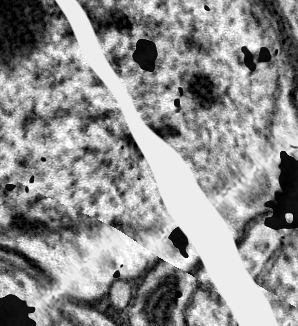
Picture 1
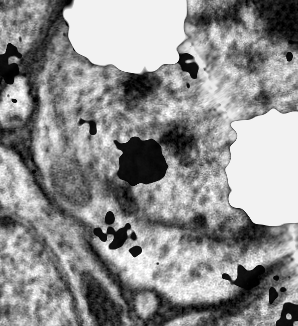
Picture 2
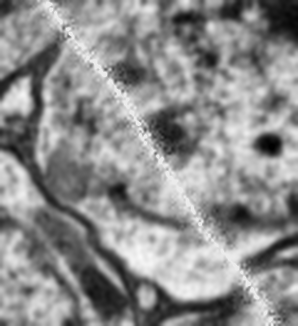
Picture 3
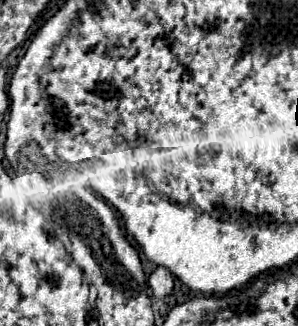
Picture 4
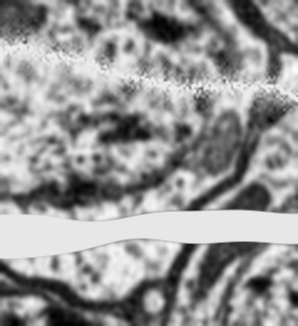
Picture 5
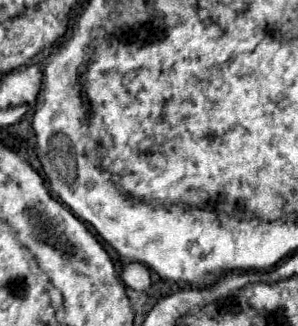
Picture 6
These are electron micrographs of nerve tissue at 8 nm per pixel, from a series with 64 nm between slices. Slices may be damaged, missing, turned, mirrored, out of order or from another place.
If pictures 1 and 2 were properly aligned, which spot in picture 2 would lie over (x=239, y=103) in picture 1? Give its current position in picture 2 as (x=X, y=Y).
(x=92, y=101)

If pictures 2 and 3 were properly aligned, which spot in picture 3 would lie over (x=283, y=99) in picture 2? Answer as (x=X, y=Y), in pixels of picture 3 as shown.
(x=293, y=103)

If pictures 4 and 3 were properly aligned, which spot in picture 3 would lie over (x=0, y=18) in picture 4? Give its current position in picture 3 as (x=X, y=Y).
(x=32, y=21)

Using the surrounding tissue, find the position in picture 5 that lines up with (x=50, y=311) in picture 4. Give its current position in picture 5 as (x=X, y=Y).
(x=261, y=312)

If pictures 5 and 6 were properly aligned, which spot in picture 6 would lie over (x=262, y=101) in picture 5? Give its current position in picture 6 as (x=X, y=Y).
(x=24, y=130)

